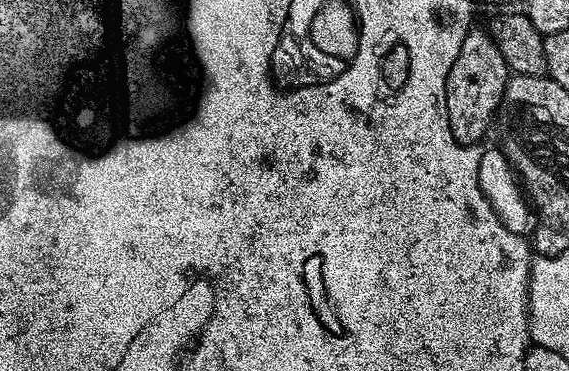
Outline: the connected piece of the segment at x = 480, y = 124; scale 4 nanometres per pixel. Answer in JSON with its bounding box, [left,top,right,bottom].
[447,31,509,145]

